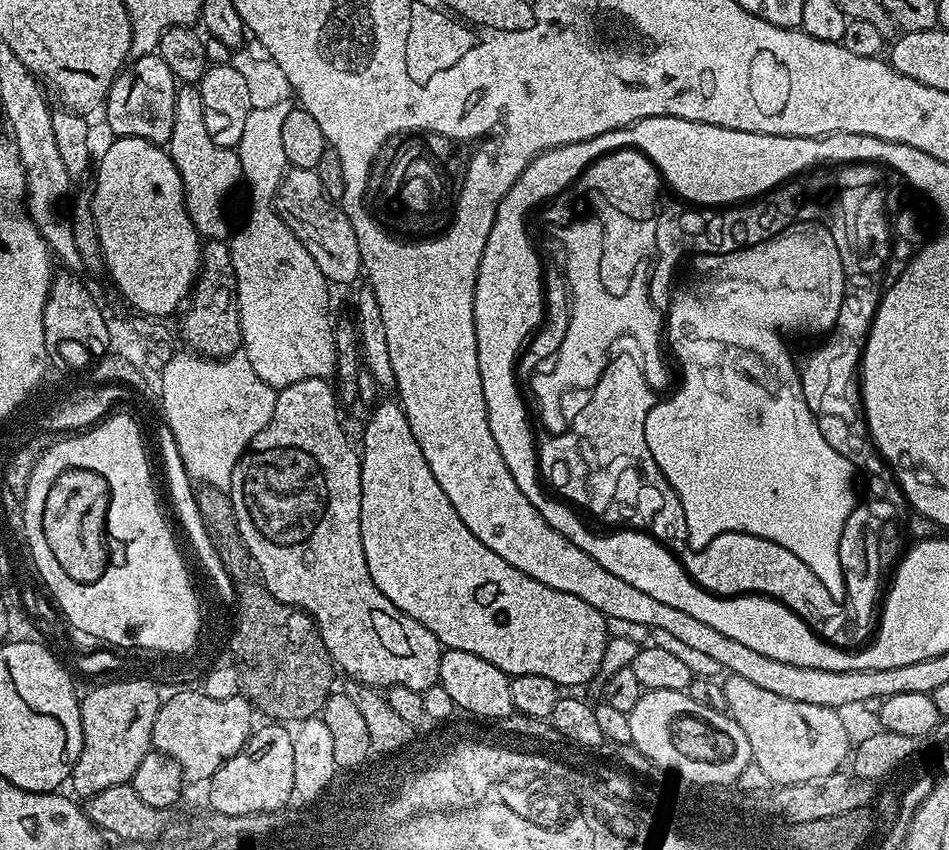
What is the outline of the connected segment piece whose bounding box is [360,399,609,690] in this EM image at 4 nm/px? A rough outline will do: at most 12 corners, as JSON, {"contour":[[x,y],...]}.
{"contour":[[395,399],[360,466],[374,586],[444,648],[564,690],[594,606],[486,550]]}

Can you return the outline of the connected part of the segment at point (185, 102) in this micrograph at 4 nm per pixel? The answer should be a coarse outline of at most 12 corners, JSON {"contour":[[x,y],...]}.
{"contour":[[177,87],[166,151],[201,237],[229,235],[235,148],[214,146],[199,87]]}

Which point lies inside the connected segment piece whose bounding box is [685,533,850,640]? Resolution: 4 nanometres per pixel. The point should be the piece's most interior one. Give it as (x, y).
(735, 562)

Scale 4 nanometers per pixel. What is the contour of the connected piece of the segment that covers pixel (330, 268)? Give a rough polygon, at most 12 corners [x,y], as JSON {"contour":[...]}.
{"contour":[[289,167],[274,207],[333,285],[361,279],[354,226],[314,168]]}

